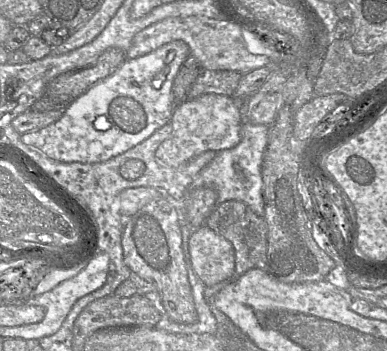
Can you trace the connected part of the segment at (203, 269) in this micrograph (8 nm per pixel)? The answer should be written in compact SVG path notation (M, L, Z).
M205 224L193 230L188 249L193 271L205 287L233 275L235 252L232 244Z

